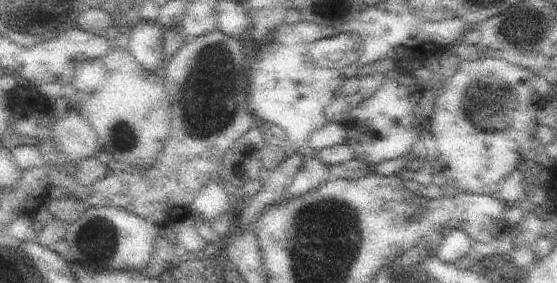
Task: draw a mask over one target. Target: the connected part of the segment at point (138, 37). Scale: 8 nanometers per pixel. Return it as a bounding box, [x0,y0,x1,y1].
[128,21,164,73]

